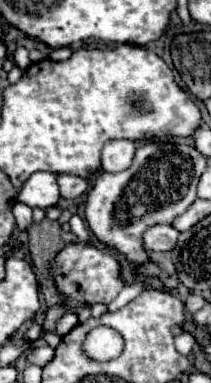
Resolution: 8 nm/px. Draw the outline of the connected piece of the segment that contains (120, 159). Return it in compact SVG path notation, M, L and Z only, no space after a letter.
M109 140L101 152L101 166L105 172L121 172L131 166L137 144L133 140Z

